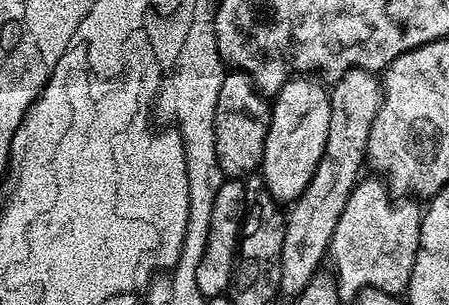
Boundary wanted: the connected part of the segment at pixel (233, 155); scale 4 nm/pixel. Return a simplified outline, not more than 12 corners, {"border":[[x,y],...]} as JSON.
{"border":[[227,71],[216,102],[216,154],[227,177],[262,163],[271,105]]}

